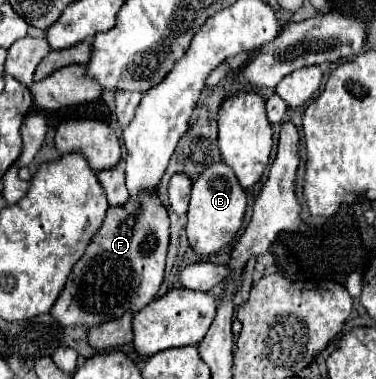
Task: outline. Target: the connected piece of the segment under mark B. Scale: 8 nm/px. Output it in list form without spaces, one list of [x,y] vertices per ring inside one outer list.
[[[224,162],[212,164],[202,172],[202,176],[192,186],[188,222],[186,222],[186,236],[190,248],[198,256],[212,256],[224,246],[228,246],[242,228],[244,212],[246,212],[246,192],[240,188],[234,172]]]

